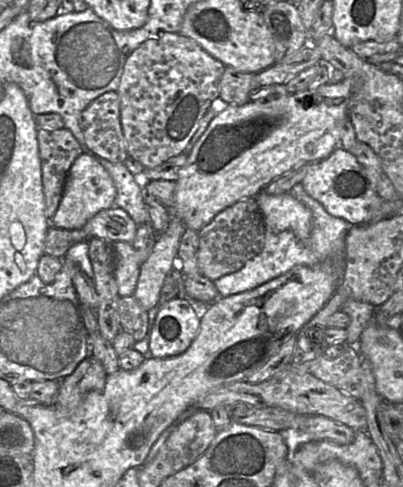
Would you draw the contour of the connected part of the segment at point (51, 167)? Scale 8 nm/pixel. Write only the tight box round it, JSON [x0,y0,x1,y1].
[37,128,83,223]

